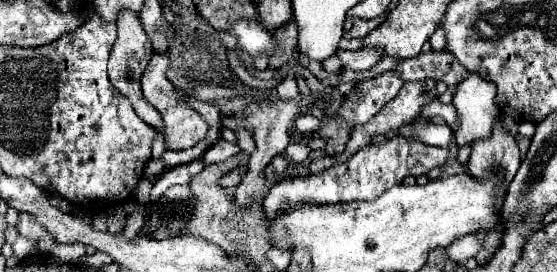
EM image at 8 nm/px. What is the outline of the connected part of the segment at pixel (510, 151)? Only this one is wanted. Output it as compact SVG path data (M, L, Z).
M496 121L492 135L482 141L472 141L472 153L468 159L468 171L474 177L482 177L492 169L504 169L504 185L512 181L520 167L520 149L516 139L504 131L502 121Z

